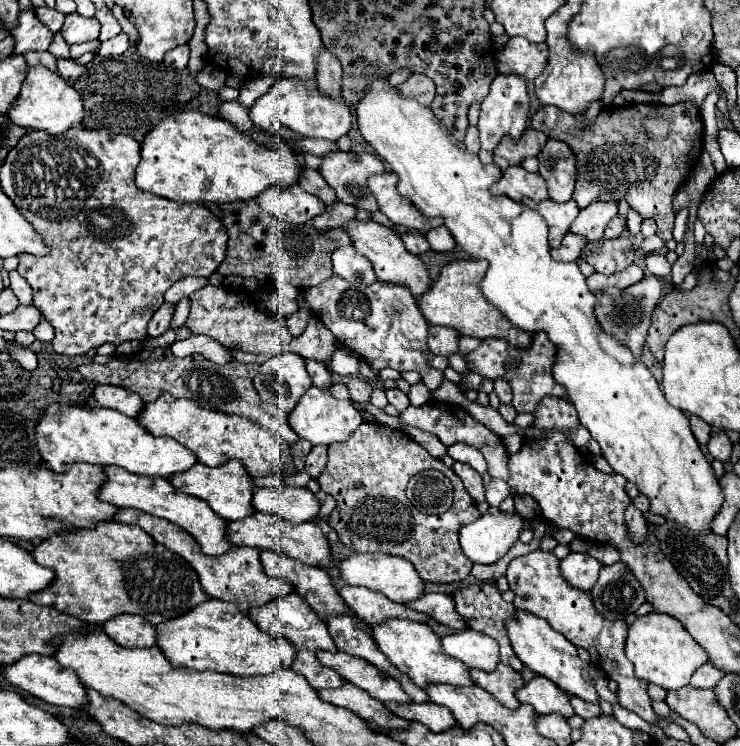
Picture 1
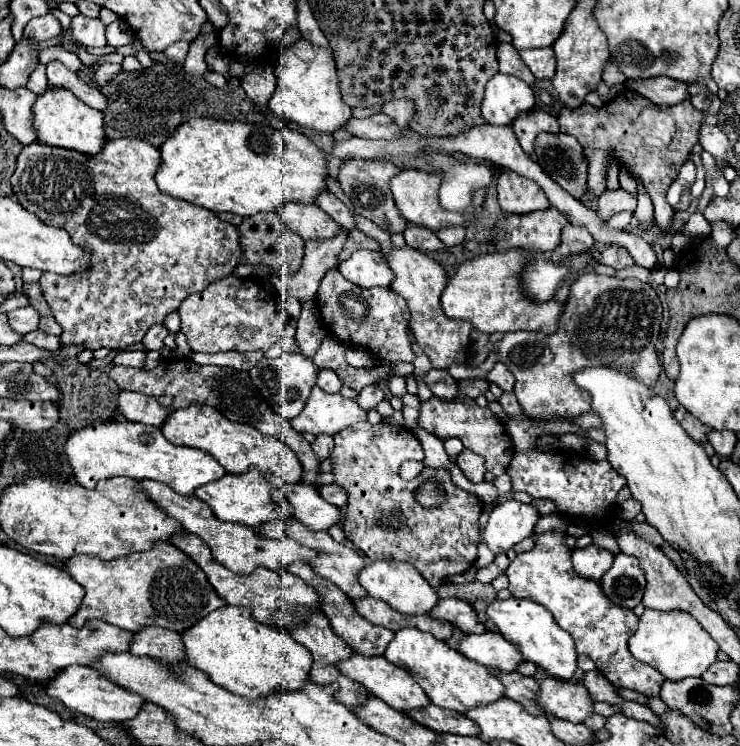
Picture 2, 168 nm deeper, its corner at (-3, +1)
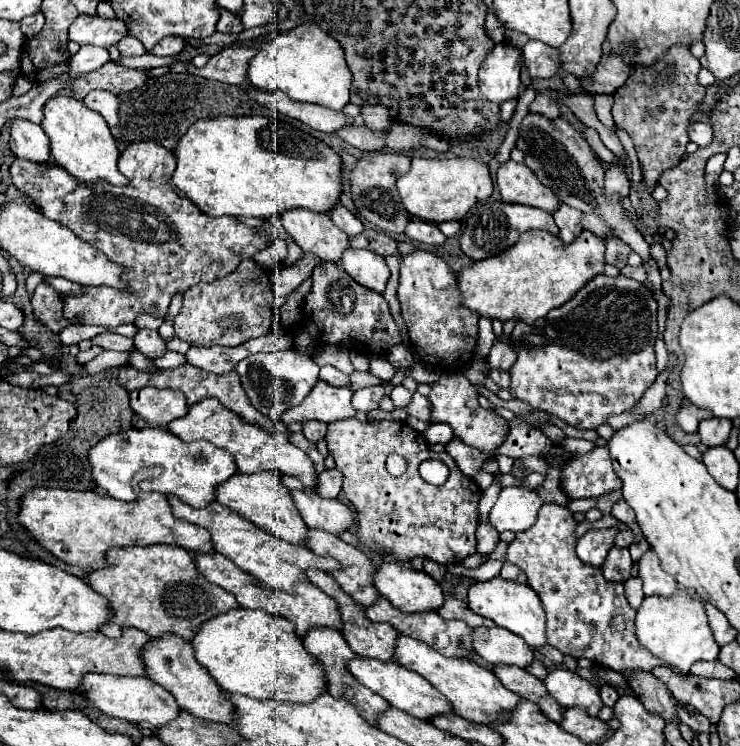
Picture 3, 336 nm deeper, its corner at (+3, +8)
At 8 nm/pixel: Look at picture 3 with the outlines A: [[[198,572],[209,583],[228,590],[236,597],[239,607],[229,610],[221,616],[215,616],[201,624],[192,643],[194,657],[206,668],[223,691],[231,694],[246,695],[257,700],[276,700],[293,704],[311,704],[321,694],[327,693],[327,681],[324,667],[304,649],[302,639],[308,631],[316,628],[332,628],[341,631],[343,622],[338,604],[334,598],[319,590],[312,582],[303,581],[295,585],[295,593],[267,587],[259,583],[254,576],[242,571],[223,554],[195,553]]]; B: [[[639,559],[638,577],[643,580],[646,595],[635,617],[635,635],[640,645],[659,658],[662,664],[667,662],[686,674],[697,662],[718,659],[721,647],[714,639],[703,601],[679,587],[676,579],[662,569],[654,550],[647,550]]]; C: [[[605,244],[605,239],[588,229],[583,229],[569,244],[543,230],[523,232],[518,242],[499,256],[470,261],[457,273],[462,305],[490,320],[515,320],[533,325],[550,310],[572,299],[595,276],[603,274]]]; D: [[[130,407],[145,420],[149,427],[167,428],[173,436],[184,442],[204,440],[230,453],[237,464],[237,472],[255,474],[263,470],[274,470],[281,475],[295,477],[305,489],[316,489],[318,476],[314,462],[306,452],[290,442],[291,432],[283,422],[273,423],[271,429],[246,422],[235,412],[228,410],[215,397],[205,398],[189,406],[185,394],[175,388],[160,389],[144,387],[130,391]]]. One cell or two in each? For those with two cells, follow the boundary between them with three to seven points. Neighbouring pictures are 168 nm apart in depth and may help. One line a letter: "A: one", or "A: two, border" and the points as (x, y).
A: two, border (239, 607), (266, 609), (271, 613), (286, 617), (294, 624), (295, 633), (301, 639)
B: two, border (679, 588), (670, 595), (653, 594), (646, 596)
C: one
D: two, border (189, 406), (184, 415), (172, 419), (166, 427)

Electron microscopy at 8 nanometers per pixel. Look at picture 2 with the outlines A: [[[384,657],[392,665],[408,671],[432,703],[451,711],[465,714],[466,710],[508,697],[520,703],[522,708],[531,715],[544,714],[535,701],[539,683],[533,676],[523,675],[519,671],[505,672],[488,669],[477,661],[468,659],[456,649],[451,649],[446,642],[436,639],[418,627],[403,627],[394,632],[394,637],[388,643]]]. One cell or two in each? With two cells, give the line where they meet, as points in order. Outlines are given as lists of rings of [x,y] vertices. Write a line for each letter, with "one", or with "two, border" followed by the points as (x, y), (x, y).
A: two, border (491, 670), (491, 673), (499, 680), (503, 687), (503, 694), (505, 696)

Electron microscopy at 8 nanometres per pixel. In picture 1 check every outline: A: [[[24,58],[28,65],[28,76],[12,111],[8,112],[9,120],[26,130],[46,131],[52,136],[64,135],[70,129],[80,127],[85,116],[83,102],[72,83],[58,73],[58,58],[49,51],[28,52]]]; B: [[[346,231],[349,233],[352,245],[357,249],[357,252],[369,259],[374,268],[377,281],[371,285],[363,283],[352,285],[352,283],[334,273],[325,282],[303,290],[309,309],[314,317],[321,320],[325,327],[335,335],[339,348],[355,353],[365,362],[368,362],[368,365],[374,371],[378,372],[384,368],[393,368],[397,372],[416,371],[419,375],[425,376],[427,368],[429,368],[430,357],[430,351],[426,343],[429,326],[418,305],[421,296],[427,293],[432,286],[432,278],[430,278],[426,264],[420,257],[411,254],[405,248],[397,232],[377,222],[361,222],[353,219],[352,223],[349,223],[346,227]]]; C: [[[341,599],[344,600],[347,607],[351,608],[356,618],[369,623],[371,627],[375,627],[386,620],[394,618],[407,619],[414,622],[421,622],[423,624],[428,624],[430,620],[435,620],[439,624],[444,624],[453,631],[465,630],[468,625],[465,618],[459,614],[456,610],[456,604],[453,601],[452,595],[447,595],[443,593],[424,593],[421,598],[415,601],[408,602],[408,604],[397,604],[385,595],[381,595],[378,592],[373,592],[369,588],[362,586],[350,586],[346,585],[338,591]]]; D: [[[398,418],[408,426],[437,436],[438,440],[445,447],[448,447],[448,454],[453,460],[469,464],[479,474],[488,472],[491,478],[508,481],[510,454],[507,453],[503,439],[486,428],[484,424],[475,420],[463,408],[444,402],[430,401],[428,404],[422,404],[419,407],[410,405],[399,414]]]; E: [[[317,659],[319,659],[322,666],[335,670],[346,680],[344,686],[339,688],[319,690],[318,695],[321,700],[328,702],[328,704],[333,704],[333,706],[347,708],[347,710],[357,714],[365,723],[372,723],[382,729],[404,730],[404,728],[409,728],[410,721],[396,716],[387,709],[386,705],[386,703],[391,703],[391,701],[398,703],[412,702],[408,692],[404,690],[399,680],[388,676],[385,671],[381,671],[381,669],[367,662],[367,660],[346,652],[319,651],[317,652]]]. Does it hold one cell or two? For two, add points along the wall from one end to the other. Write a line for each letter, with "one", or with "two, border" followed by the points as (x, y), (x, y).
A: two, border (28, 67), (41, 65), (57, 73)
B: two, border (377, 281), (404, 285), (417, 305)
C: two, border (406, 606), (416, 611), (424, 612), (432, 618)
D: two, border (448, 447), (455, 442), (472, 445), (483, 456), (488, 471)
E: two, border (346, 682), (349, 681), (385, 703)

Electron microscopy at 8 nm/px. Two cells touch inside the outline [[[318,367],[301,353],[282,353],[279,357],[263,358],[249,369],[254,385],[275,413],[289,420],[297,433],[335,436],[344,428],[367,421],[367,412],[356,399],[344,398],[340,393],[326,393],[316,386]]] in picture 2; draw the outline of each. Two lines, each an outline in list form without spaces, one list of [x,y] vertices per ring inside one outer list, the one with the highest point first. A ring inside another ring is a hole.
[[[284,352],[279,357],[260,359],[249,369],[249,375],[269,407],[273,407],[274,412],[284,419],[290,420],[303,411],[312,388],[316,386],[318,371],[310,358],[301,353]]]
[[[313,387],[303,411],[289,423],[297,433],[335,436],[344,428],[367,421],[367,412],[356,399],[344,398],[340,393],[326,393]]]

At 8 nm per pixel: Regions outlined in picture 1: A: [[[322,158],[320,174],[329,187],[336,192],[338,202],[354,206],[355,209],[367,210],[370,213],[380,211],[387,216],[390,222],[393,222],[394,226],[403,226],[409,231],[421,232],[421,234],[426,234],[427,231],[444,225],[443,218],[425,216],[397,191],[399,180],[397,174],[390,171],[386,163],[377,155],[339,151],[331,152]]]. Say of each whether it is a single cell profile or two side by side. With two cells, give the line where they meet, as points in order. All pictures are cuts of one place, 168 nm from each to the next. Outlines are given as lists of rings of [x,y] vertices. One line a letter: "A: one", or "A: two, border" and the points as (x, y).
A: two, border (387, 168), (383, 173), (373, 174), (367, 180), (367, 185), (376, 199), (380, 210)

